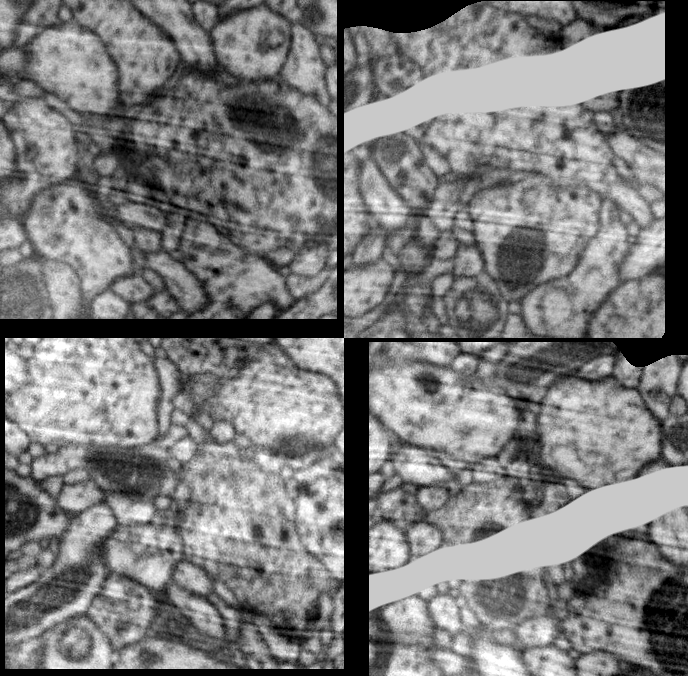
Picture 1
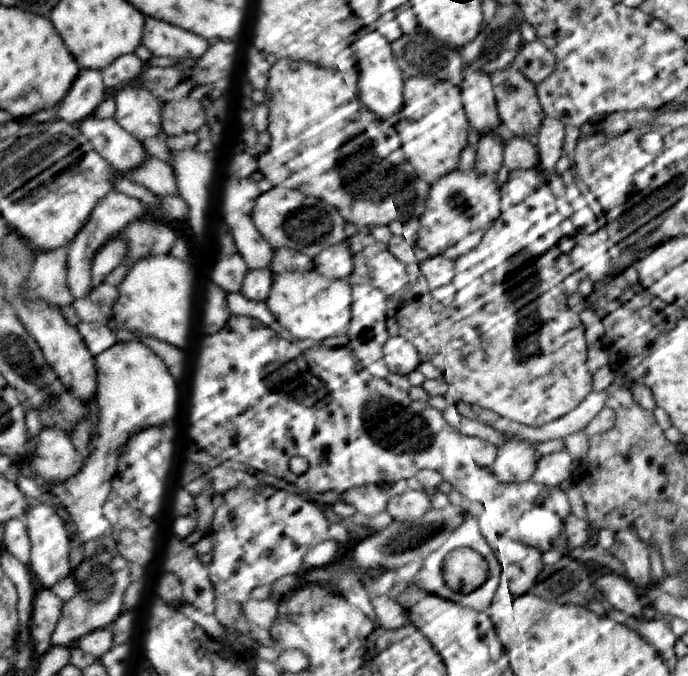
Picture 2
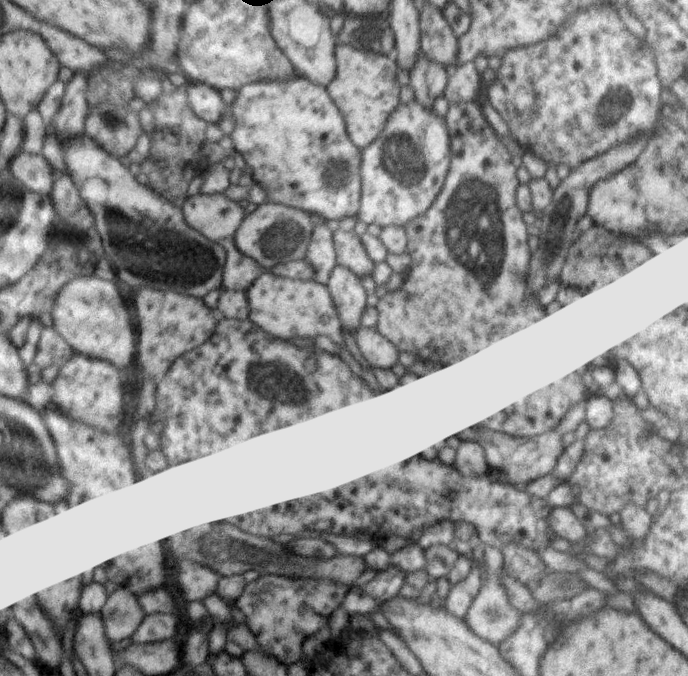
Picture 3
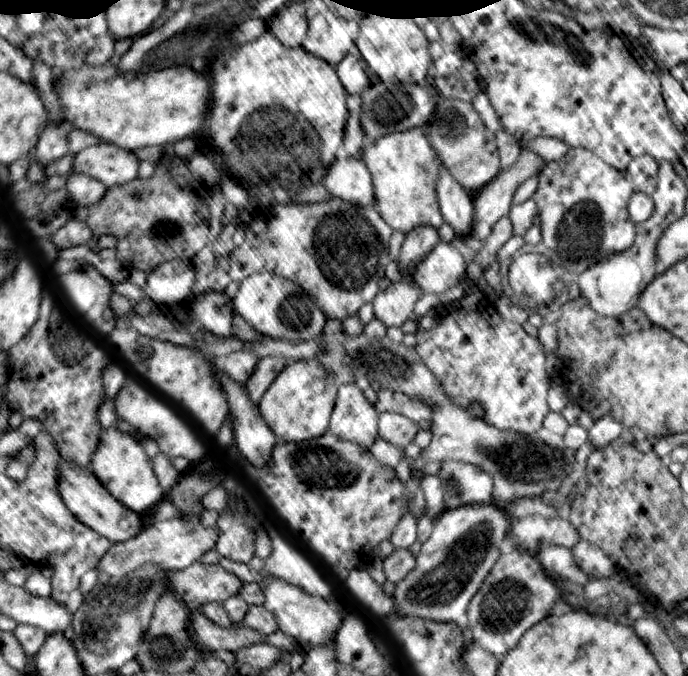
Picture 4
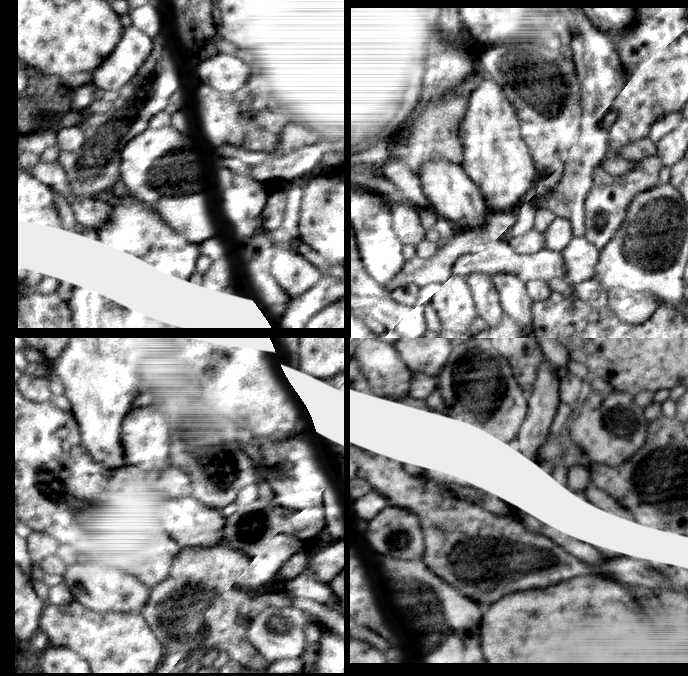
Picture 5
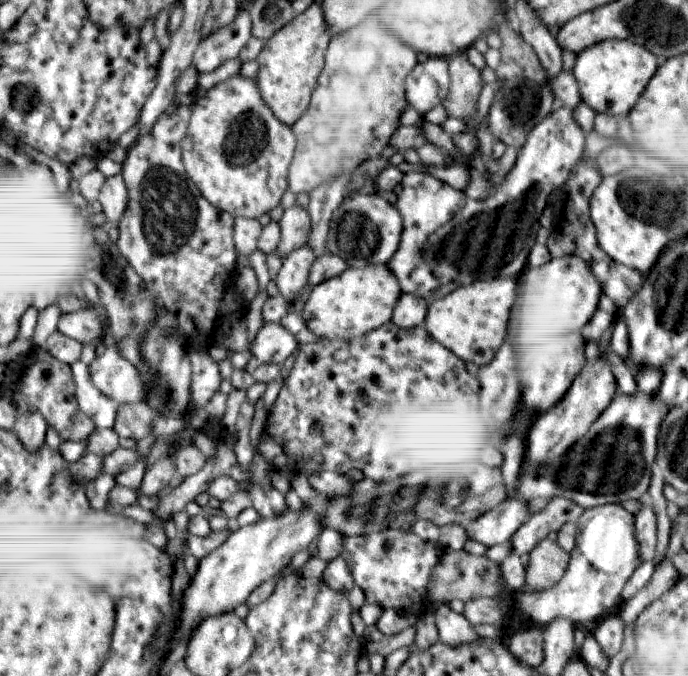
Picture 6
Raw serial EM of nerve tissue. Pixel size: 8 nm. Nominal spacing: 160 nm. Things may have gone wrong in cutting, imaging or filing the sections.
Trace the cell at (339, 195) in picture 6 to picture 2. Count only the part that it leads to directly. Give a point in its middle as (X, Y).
(334, 262)

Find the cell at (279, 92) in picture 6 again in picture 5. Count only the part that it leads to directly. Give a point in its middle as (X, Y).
(494, 156)

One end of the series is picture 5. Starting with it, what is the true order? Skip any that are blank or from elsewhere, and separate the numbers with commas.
5, 4, 1, 2, 3, 6

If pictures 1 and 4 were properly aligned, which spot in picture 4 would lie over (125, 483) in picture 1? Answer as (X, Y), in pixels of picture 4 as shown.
(513, 469)

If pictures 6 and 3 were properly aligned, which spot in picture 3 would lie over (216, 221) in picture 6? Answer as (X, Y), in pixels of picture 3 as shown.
(429, 230)

